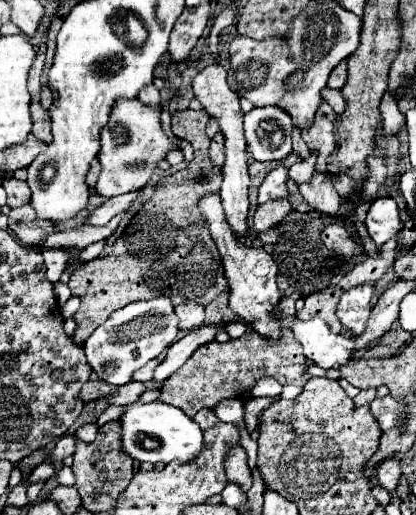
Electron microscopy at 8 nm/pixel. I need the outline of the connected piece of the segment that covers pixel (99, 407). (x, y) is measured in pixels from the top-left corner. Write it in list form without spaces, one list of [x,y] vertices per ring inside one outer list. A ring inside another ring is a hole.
[[[129,382],[127,386],[117,388],[113,394],[109,394],[109,396],[105,396],[105,398],[99,398],[99,400],[95,402],[93,418],[99,418],[99,416],[103,414],[103,410],[105,410],[107,406],[111,406],[111,404],[115,404],[115,406],[127,406],[127,404],[131,404],[131,402],[137,402],[139,396],[141,396],[145,390],[147,390],[147,386],[145,386],[143,382]]]

